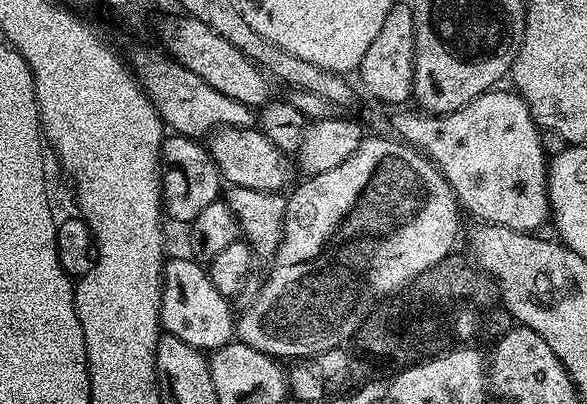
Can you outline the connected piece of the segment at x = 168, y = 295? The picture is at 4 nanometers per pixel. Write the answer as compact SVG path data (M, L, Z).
M178 257L175 261L167 260L164 265L164 284L162 287L162 306L160 307L160 319L162 320L161 328L165 330L167 333L171 333L172 335L176 335L176 339L184 339L184 343L188 343L194 349L205 350L207 348L206 345L210 345L209 347L219 347L227 344L230 341L230 334L237 328L237 318L236 313L233 313L230 305L231 302L229 298L220 295L220 291L216 290L216 287L213 286L212 281L210 279L209 272L203 268L201 264L197 260L189 259L190 261L185 261L184 258Z

